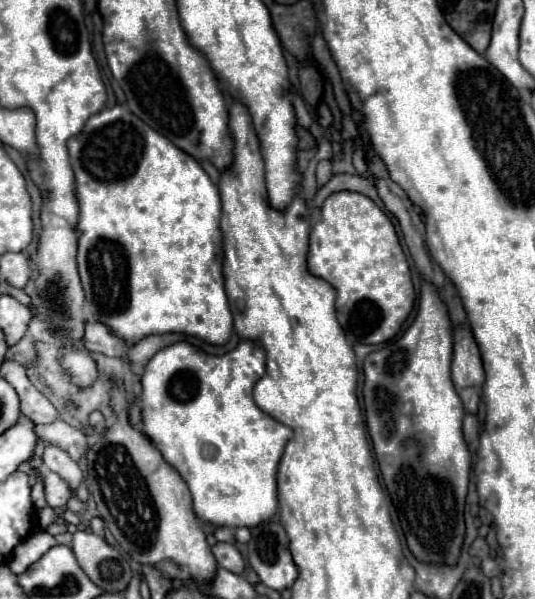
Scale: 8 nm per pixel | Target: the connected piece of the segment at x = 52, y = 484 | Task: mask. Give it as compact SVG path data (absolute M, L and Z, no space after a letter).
M44 471L44 487L46 487L46 501L50 507L66 509L68 499L72 497L70 485L56 473Z

